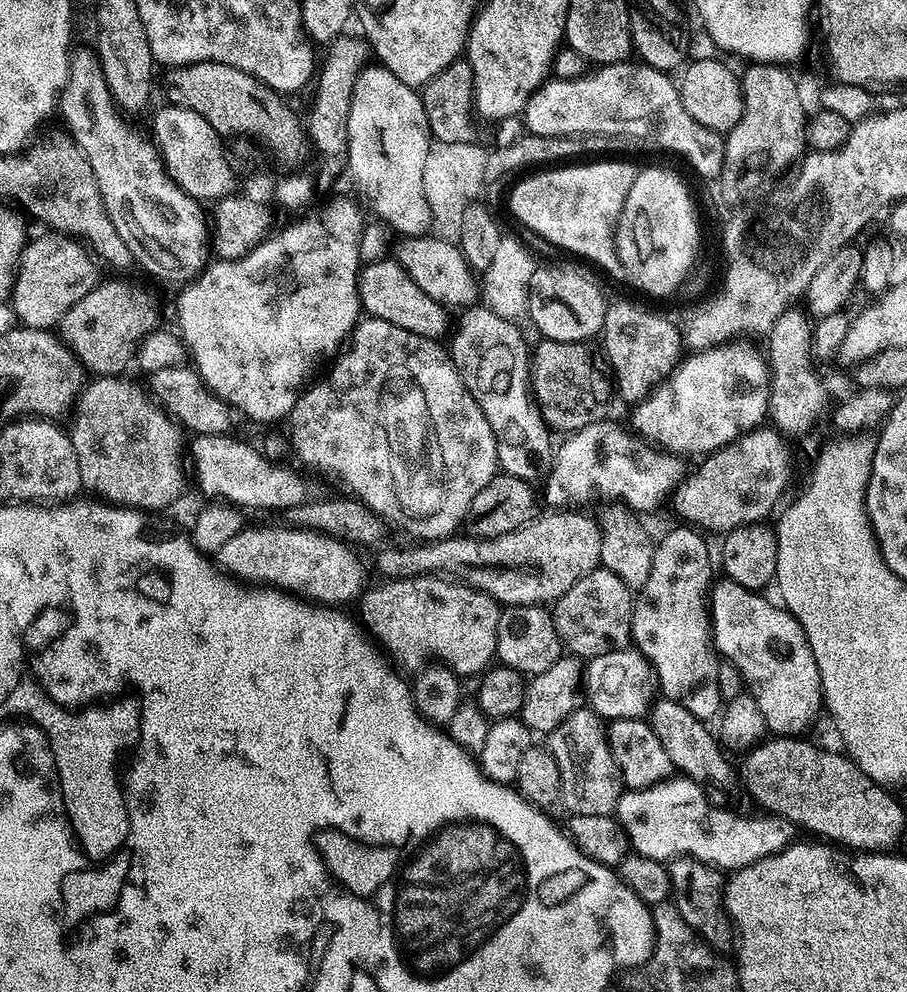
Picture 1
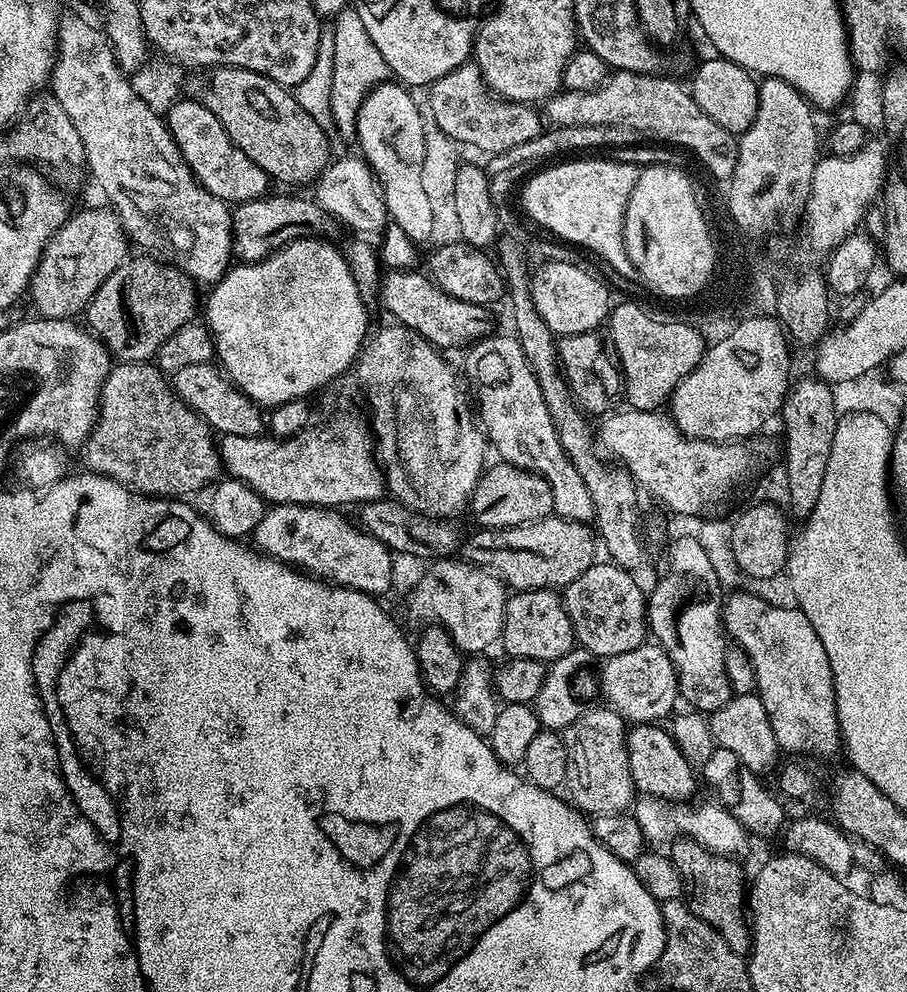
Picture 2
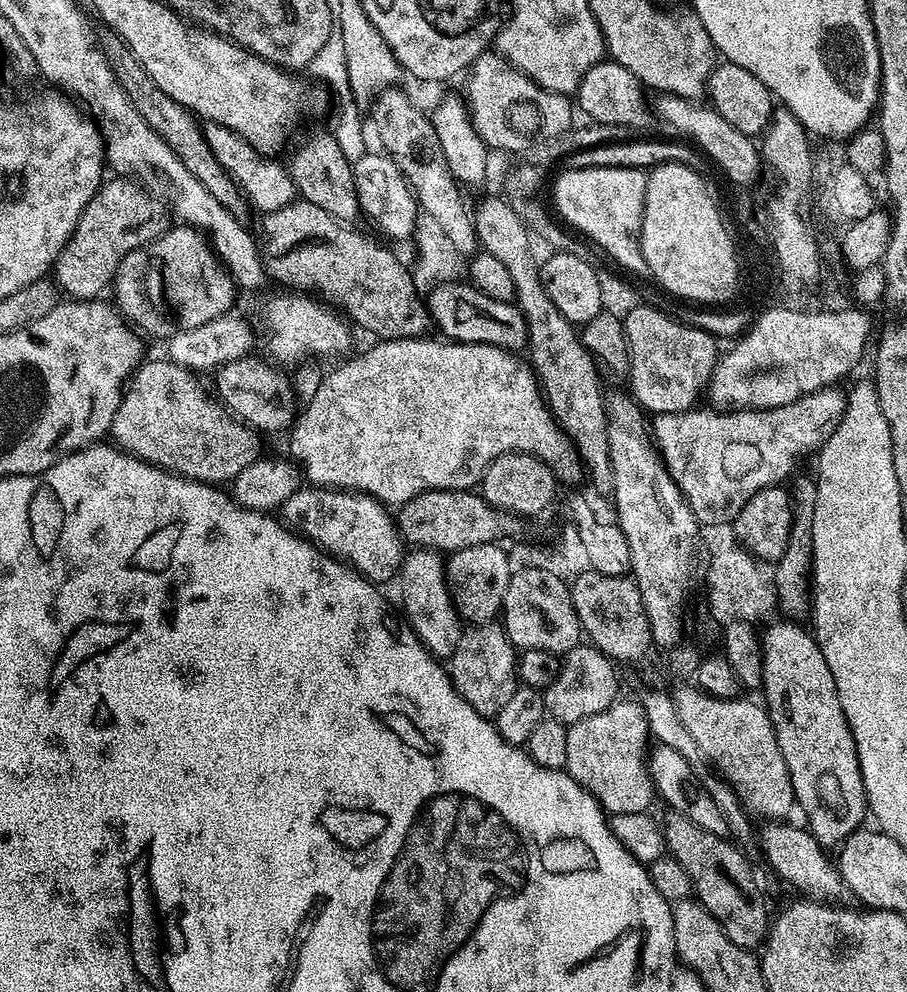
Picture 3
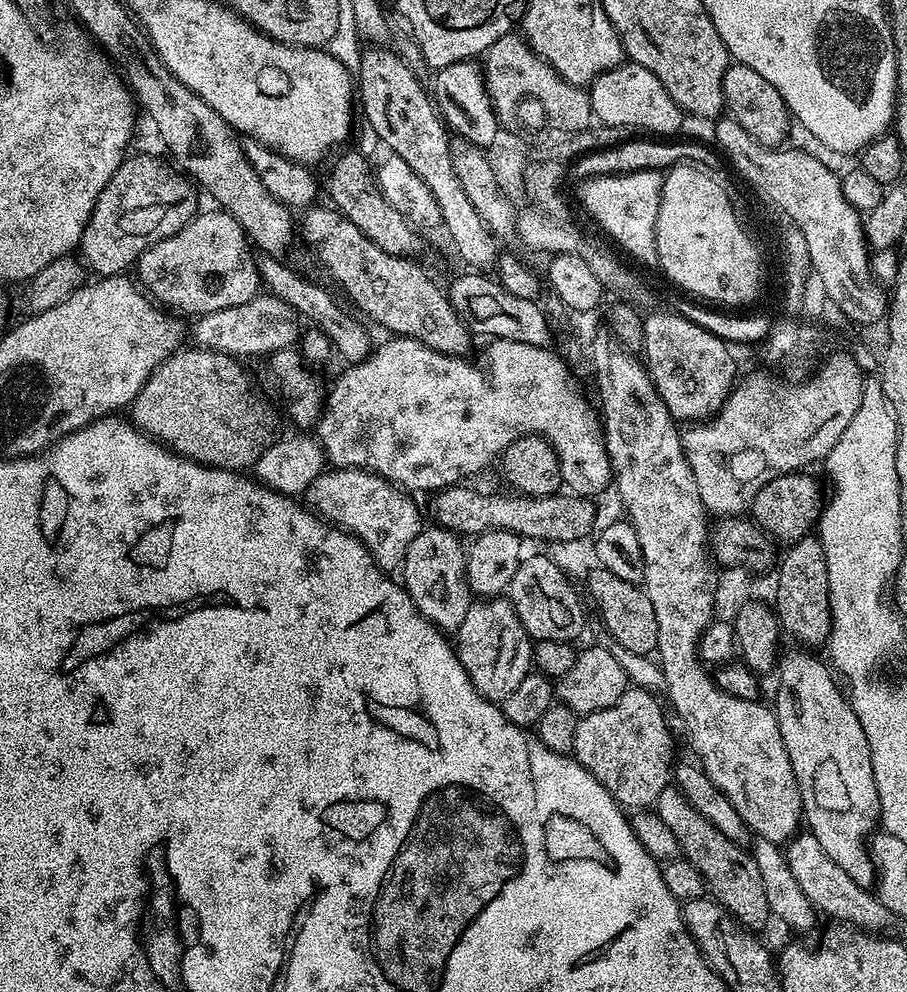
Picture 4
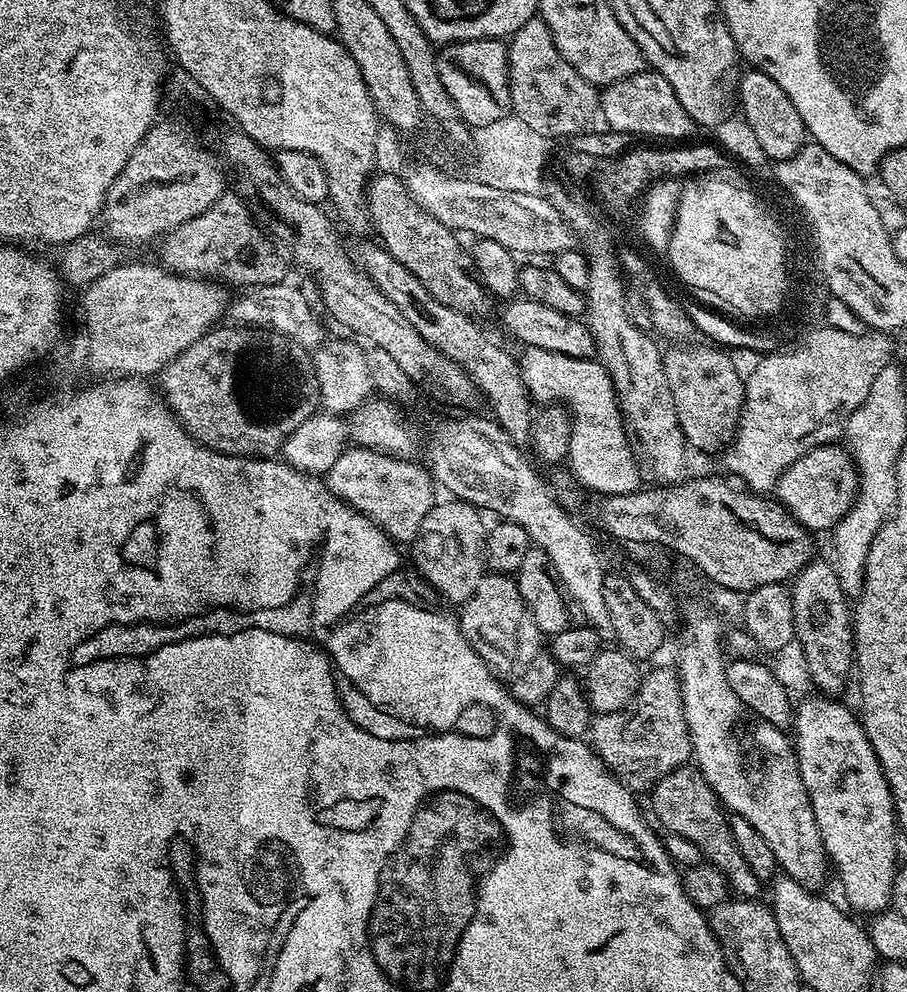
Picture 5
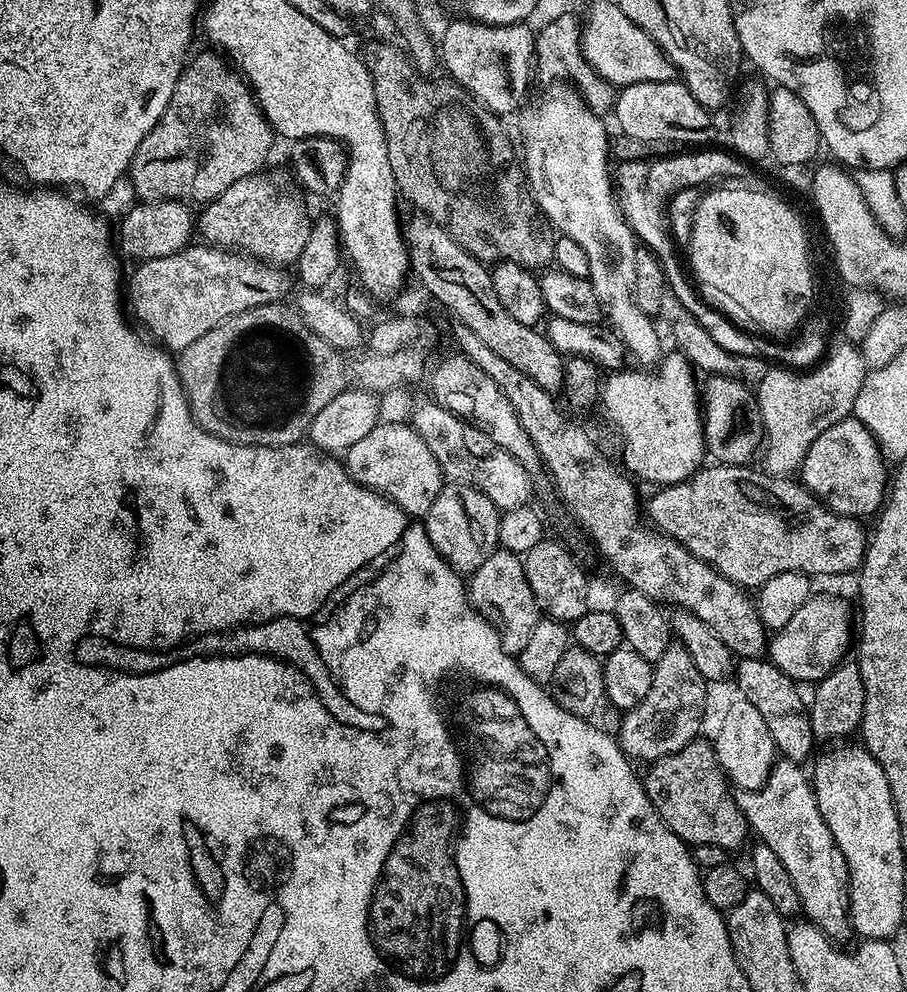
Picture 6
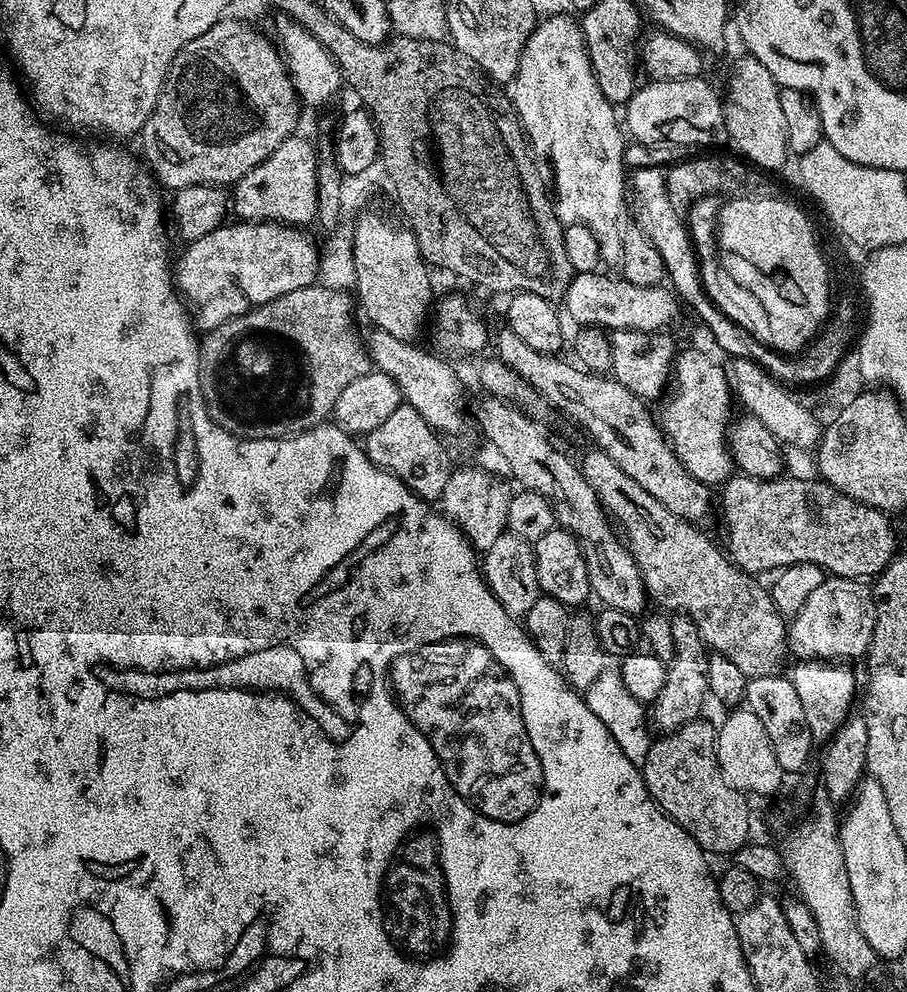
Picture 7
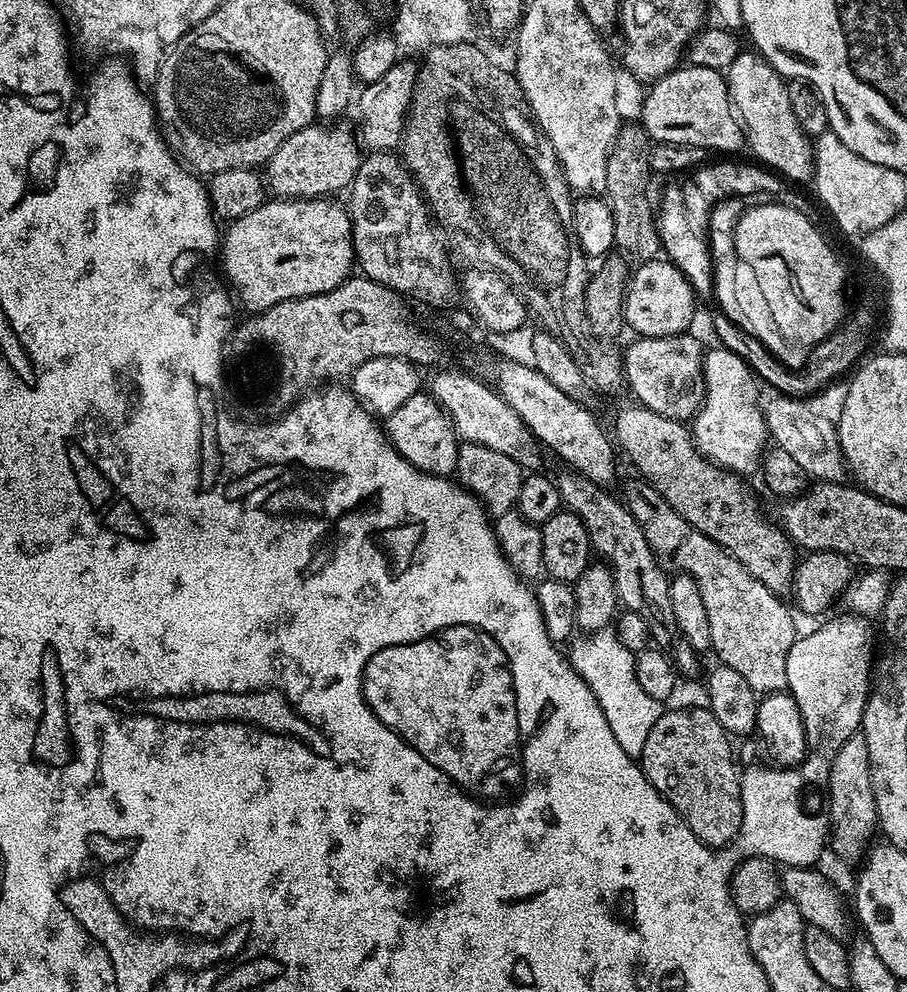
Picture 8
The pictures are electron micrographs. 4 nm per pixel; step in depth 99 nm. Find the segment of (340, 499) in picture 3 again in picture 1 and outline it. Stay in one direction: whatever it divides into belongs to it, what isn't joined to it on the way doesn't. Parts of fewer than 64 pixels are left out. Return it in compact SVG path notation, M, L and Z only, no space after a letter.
M251 528L240 529L230 542L222 542L222 550L214 554L217 565L227 575L248 586L267 586L279 588L280 591L295 594L317 606L348 606L365 591L364 564L356 557L357 549L340 540L330 538L321 532L308 532L305 528Z

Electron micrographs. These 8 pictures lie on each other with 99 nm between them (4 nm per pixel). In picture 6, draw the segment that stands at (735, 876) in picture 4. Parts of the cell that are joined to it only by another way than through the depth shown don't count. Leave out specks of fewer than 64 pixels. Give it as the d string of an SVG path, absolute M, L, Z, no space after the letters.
M704 738L690 741L682 750L666 754L666 758L651 761L648 777L642 783L654 810L682 838L685 844L695 846L709 844L725 850L733 850L750 836L748 820L738 806L728 777L716 760L713 745Z

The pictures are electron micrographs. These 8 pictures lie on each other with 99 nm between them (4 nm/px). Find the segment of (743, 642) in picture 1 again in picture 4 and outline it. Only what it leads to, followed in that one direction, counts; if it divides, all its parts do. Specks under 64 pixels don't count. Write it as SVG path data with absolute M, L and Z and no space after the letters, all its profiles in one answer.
M796 651L800 652L792 652L785 660L783 657L779 661L780 685L776 688L774 711L786 754L790 754L794 778L800 787L800 797L804 803L802 820L826 854L846 870L858 886L871 889L877 883L878 868L870 855L868 843L880 824L880 803L878 786L874 786L870 746L866 742L862 722L858 722L858 714L854 714L851 700L836 685L837 677L833 669L825 661L824 665L811 651Z

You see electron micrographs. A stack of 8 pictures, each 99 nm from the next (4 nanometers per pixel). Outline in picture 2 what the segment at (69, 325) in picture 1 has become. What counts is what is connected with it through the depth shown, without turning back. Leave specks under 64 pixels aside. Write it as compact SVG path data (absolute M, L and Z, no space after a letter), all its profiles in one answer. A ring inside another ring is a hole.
M148 254L133 255L127 263L118 266L102 286L94 294L94 298L86 309L87 327L92 335L96 336L108 348L109 353L117 361L138 364L148 362L157 355L159 348L172 335L182 327L193 323L198 316L198 300L196 304L197 281L193 280L187 272L177 267L175 263L163 264L163 259L153 258ZM128 316L132 319L133 336L128 336Z

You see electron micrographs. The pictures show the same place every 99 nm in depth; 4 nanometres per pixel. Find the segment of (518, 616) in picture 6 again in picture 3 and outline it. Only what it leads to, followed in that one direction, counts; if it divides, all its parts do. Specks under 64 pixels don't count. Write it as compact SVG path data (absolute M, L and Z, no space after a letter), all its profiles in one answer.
M489 622L469 627L465 631L463 638L458 642L458 650L454 650L454 654L447 661L446 667L456 692L462 694L462 698L466 698L466 702L470 702L470 706L474 706L474 710L478 710L478 714L494 718L502 710L502 706L506 706L506 702L510 702L510 698L515 694L518 687L517 659L517 649L513 648L503 627L499 623Z

